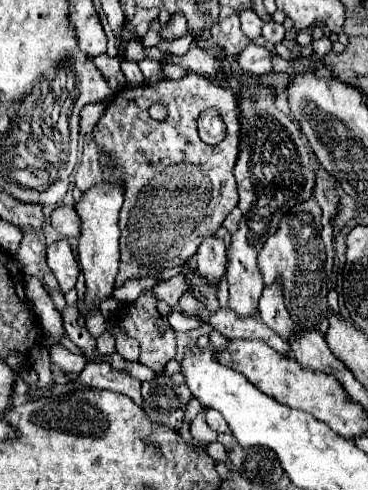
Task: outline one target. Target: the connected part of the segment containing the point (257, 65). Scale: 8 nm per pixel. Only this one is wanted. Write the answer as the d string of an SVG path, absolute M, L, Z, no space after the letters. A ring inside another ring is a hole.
M253 43L247 45L245 51L241 51L237 55L239 65L243 67L243 71L251 73L251 75L265 75L271 73L271 53L265 47L257 47Z

